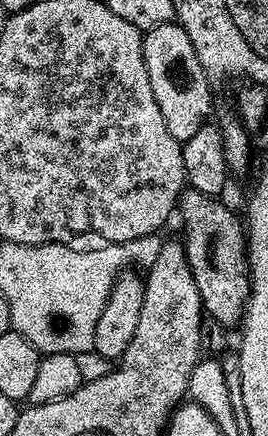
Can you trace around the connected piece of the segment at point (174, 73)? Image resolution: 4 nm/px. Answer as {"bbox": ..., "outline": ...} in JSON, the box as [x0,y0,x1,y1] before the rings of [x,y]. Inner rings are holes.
{"bbox":[143,22,213,142],"outline":[[[178,22],[154,26],[154,30],[143,33],[143,38],[146,74],[150,74],[150,90],[154,90],[154,102],[158,102],[158,110],[162,110],[166,130],[181,142],[194,138],[201,126],[209,123],[213,88],[202,70],[202,62],[198,62],[194,42],[190,42],[186,30]]]}

